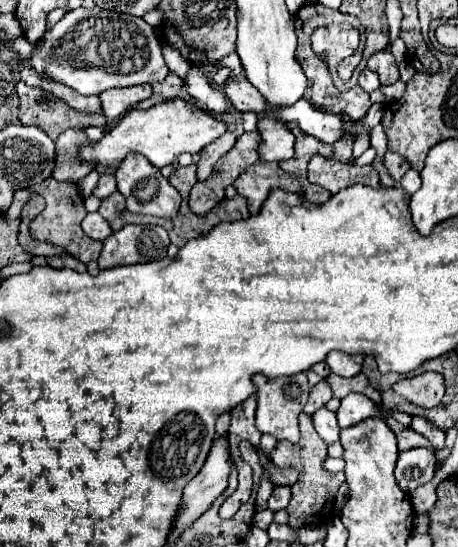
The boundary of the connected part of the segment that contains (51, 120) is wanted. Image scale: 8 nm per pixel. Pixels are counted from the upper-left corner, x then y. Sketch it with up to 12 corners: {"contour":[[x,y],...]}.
{"contour":[[16,83],[18,121],[50,139],[70,127],[104,127],[104,115],[86,115],[62,99]]}

